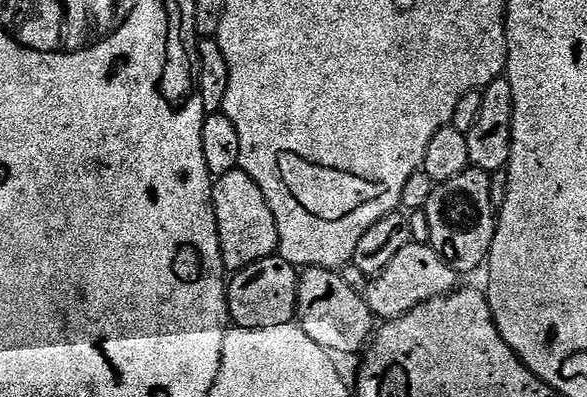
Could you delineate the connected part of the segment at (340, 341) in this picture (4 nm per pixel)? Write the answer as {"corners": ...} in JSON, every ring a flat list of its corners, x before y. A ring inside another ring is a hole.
{"corners":[[306,268,299,278,295,323,330,353,341,352,344,356,363,353,374,335,374,317,363,295,350,290,339,271,330,268]]}

